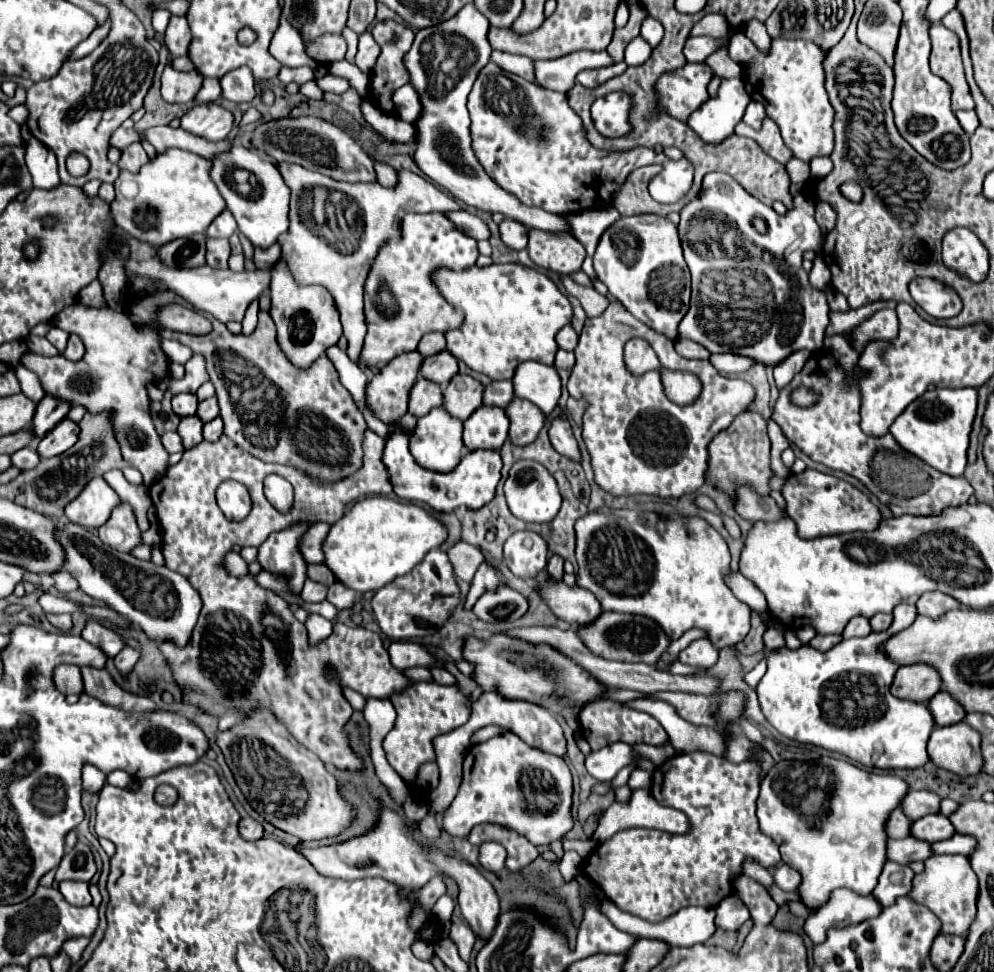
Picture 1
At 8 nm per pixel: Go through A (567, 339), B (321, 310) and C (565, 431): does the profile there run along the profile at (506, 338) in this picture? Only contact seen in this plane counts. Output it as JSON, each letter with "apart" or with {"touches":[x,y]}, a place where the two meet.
{"A":{"touches":[557,333]},"B":"apart","C":"apart"}

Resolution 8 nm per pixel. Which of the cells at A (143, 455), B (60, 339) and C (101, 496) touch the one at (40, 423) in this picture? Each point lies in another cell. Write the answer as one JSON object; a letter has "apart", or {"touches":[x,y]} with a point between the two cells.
{"A":{"touches":[59,398]},"B":"apart","C":"apart"}

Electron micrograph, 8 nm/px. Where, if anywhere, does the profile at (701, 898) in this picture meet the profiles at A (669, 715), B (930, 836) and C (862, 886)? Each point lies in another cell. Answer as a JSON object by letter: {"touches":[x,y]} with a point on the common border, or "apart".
{"A":{"touches":[702,751]},"B":"apart","C":{"touches":[760,827]}}

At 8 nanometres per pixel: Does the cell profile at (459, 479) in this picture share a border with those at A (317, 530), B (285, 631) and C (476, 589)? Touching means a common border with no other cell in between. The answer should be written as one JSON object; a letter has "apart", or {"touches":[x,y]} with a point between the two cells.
{"A":"apart","B":{"touches":[386,471]},"C":"apart"}

